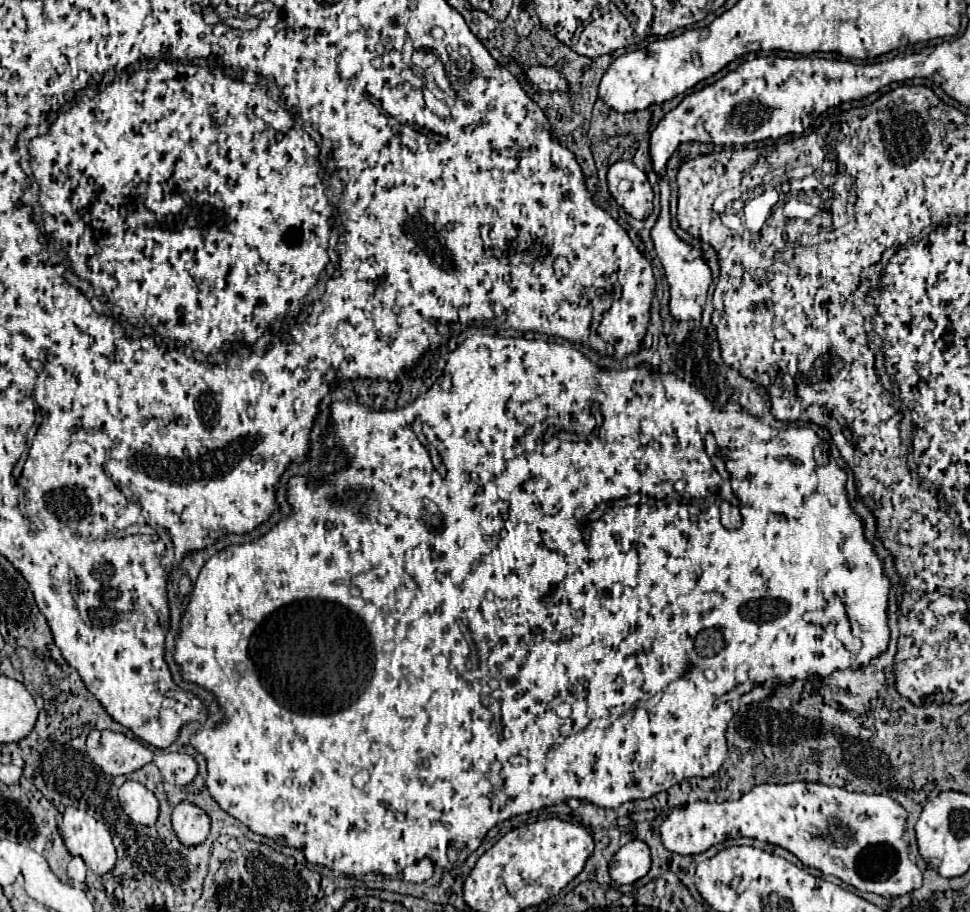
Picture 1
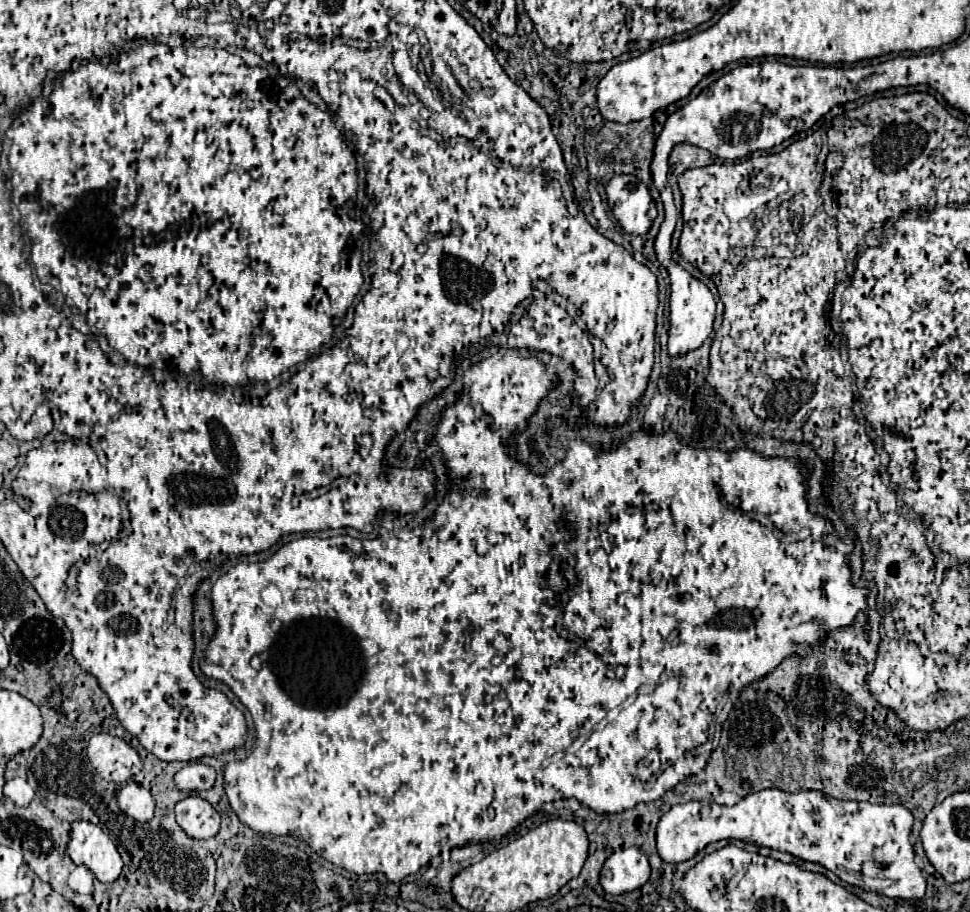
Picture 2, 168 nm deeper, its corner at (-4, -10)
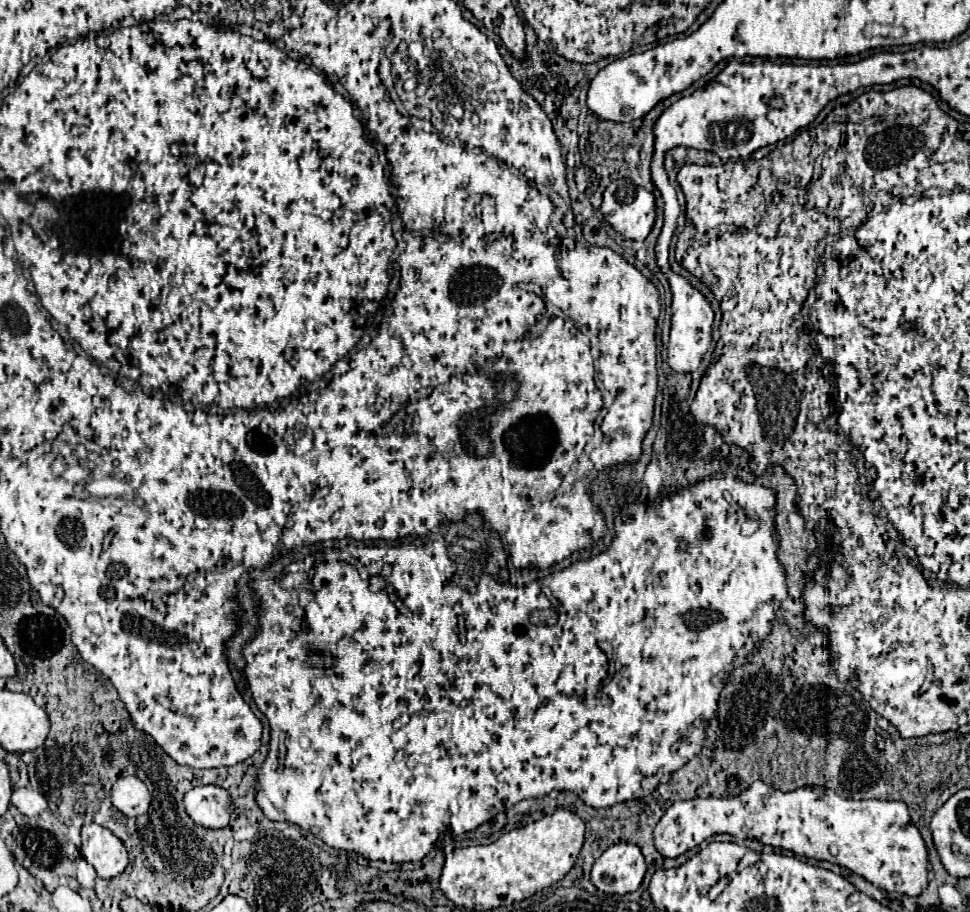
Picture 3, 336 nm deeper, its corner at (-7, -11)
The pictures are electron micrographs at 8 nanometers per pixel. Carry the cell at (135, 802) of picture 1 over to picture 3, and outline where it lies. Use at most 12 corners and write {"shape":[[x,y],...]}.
{"shape":[[130,775],[120,777],[112,803],[126,817],[144,815],[150,791]]}

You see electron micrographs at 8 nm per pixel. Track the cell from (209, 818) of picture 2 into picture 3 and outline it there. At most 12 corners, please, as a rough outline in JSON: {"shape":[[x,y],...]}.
{"shape":[[200,785],[184,795],[186,813],[222,829],[232,815],[228,791]]}

